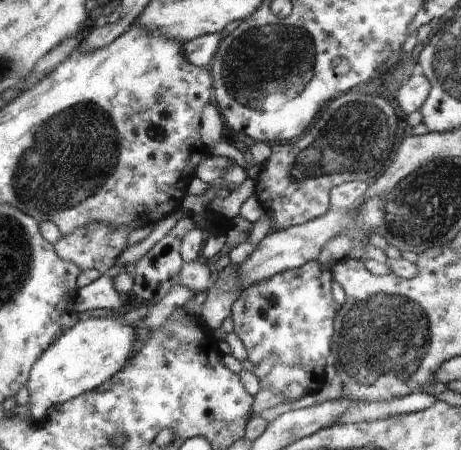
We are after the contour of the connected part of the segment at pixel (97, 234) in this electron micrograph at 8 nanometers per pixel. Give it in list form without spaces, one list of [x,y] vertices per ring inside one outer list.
[[[95,222],[62,236],[53,247],[62,260],[74,263],[81,271],[96,269],[104,274],[125,251],[130,231],[129,226],[112,230]]]

